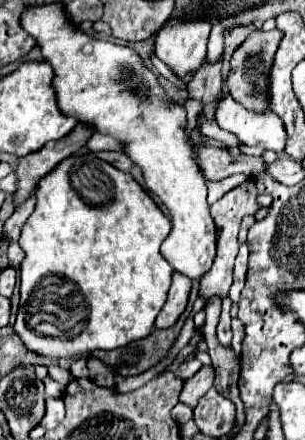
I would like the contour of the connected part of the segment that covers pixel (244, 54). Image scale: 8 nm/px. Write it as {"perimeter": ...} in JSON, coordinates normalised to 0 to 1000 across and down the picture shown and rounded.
{"perimeter":[[[830,68],[816,86],[764,118],[757,127],[757,159],[744,168],[751,214],[784,232],[790,241],[810,241],[810,250],[836,250],[843,259],[889,255],[889,241],[875,241],[875,168],[889,164],[889,141],[902,132],[902,114],[915,109],[915,95],[928,91],[928,77],[915,68]]]}

